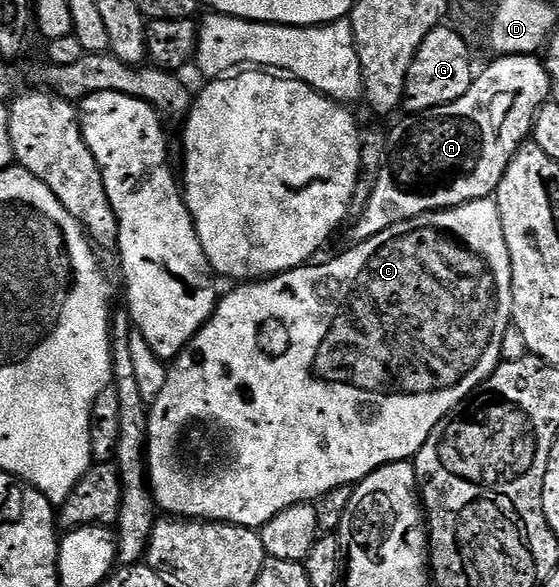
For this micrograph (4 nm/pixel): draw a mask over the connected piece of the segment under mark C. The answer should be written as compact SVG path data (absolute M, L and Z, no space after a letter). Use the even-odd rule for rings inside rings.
M494 198L463 203L446 211L430 211L421 217L401 221L377 233L377 237L369 237L369 241L348 248L344 255L328 263L316 262L280 275L258 281L243 281L232 286L235 288L216 302L215 312L174 359L173 366L167 372L165 389L150 400L147 412L145 470L151 496L155 498L155 506L160 512L187 521L236 523L239 527L252 529L264 527L273 517L277 517L277 513L281 513L281 509L289 509L298 503L311 503L346 483L357 485L366 475L372 475L378 467L384 467L387 463L410 460L421 445L425 445L435 426L495 372L503 359L503 338L513 320L511 258ZM418 319L427 319L427 348L420 355L411 351L415 343L407 339L407 331L418 329ZM354 403L363 410L367 419L347 419L351 415L347 407Z

